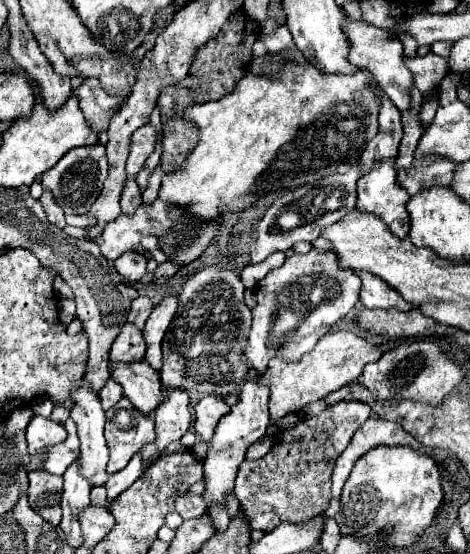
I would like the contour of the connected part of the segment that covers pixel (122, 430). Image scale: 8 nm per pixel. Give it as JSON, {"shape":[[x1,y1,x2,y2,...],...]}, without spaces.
{"shape":[[125,397,105,415,104,436,111,451,105,471,111,475,125,469,129,459,139,453,145,443,153,443,155,423,153,415,141,415]]}

